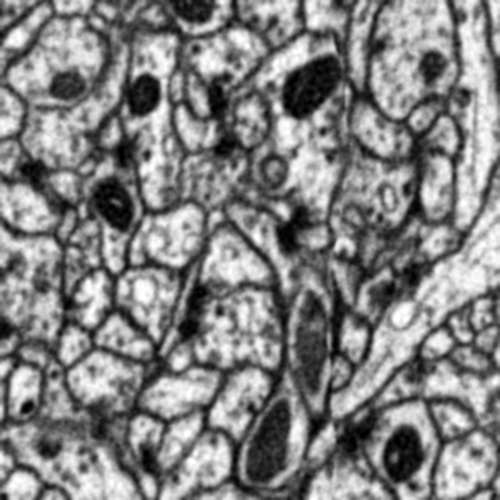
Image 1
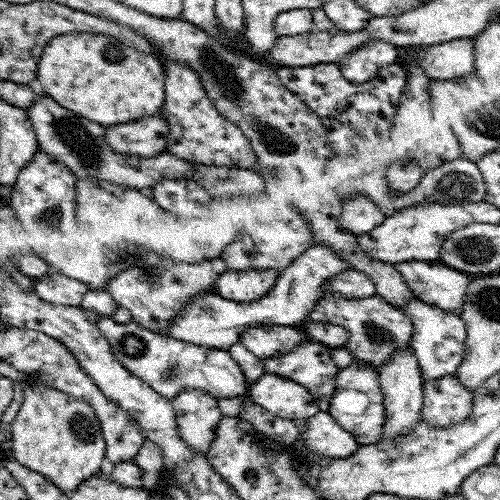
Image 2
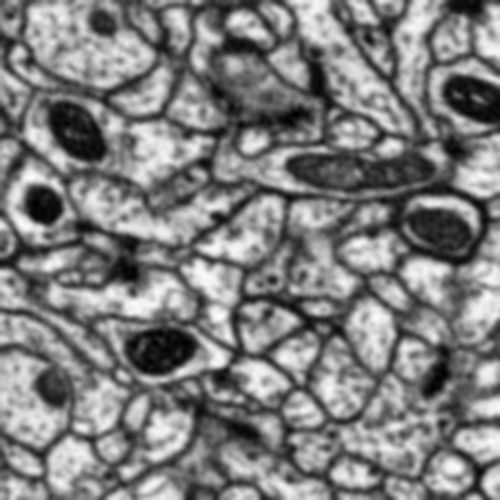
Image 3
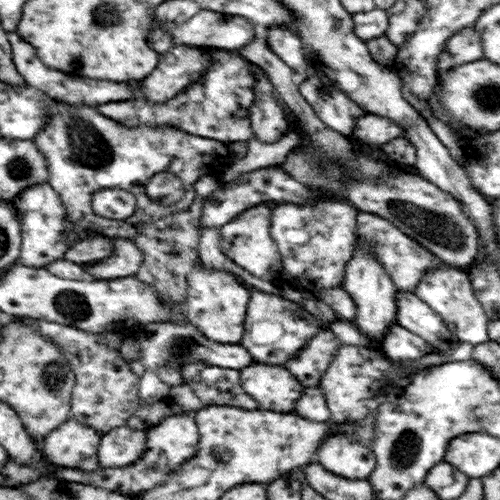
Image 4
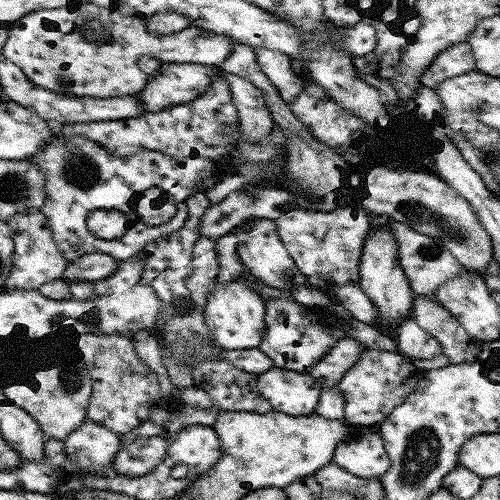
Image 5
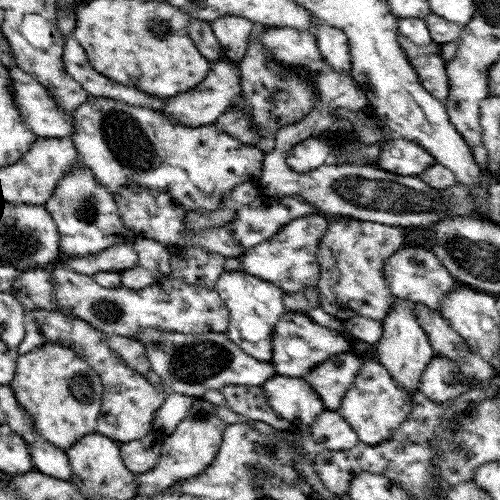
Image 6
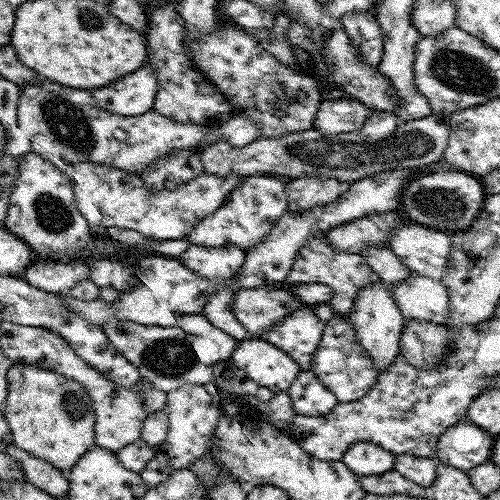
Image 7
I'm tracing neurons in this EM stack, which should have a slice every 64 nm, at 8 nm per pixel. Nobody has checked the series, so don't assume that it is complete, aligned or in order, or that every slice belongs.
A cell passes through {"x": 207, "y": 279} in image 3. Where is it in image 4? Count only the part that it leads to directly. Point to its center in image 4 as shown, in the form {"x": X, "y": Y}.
{"x": 217, "y": 301}

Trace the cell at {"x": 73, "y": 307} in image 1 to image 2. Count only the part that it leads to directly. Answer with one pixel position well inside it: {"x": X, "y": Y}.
{"x": 287, "y": 400}

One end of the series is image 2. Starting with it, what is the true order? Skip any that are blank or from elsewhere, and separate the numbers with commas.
2, 7, 3, 6, 1, 4, 5

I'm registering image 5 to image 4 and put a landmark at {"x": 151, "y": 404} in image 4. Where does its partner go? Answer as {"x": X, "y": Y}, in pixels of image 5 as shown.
{"x": 167, "y": 410}

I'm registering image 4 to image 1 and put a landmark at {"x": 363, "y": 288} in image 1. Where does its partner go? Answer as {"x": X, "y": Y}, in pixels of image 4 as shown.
{"x": 317, "y": 116}

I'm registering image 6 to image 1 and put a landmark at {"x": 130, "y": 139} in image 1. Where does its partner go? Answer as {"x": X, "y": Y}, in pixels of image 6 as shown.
{"x": 147, "y": 332}

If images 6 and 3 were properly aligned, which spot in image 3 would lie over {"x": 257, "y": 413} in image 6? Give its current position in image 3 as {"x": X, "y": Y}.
{"x": 229, "y": 397}

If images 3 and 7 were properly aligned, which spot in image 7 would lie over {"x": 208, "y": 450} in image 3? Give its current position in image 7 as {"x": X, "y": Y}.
{"x": 234, "y": 453}

